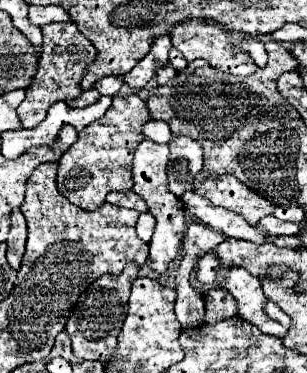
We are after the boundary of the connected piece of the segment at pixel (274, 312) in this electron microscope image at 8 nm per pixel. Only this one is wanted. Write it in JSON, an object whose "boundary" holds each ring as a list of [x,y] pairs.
{"boundary":[[[267,302],[265,304],[265,314],[271,318],[271,320],[277,320],[279,324],[283,324],[285,328],[289,328],[291,326],[291,320],[289,320],[289,316],[275,304],[275,302]]]}

